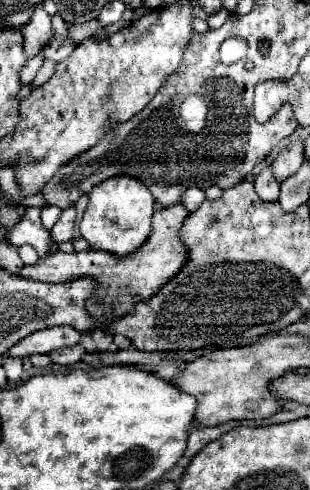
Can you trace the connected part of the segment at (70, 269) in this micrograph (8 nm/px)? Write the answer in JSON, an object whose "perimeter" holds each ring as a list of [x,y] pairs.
{"perimeter":[[[178,203],[176,207],[168,207],[168,209],[158,209],[152,217],[152,231],[150,231],[146,243],[142,243],[142,247],[138,247],[136,251],[132,251],[128,255],[114,255],[114,253],[96,251],[96,249],[82,251],[82,253],[54,251],[46,259],[40,259],[36,265],[26,265],[20,271],[20,275],[26,279],[46,281],[46,283],[72,281],[72,279],[78,279],[84,275],[92,275],[94,279],[98,279],[102,283],[100,295],[96,295],[96,299],[88,301],[86,307],[88,307],[90,315],[96,315],[94,319],[100,325],[98,329],[92,331],[96,349],[106,351],[112,343],[112,335],[102,333],[102,327],[108,323],[106,319],[114,319],[124,313],[134,313],[136,299],[152,297],[156,293],[156,289],[160,285],[164,285],[168,279],[172,279],[172,275],[176,275],[176,271],[180,271],[180,267],[184,265],[184,245],[178,239],[178,231],[180,231],[180,223],[186,217],[188,217],[188,211],[184,209],[182,203]]]}

